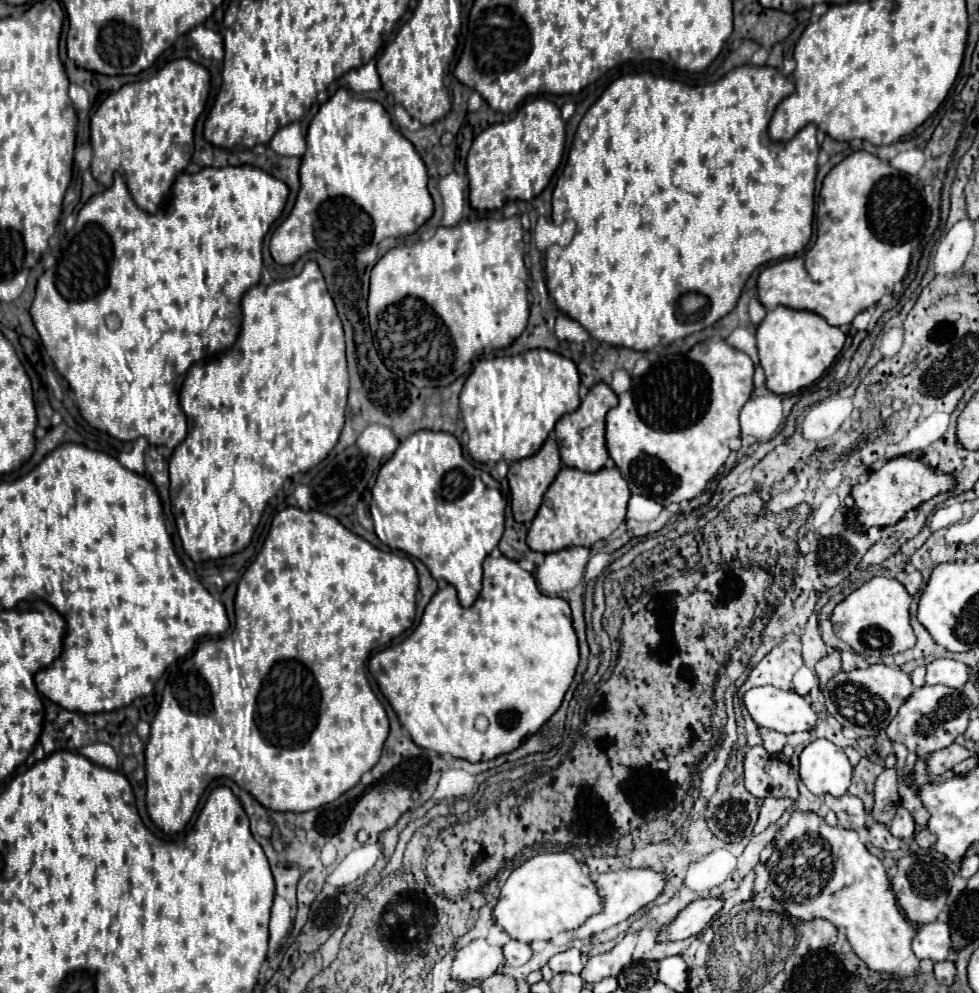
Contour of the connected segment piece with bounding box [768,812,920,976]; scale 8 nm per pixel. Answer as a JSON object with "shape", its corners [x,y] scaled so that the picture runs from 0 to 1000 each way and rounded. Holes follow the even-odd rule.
{"shape":[[[811,818],[807,828],[795,838],[795,858],[784,866],[791,906],[801,908],[807,922],[829,926],[844,924],[864,941],[870,957],[889,977],[917,983],[936,983],[940,967],[932,959],[936,935],[919,920],[911,890],[901,868],[876,846],[872,836],[846,832],[831,818]],[[840,890],[836,900],[817,906],[817,892]]]}

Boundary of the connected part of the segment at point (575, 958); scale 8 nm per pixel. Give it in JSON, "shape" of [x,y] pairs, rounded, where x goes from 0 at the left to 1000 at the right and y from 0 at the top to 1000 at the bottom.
{"shape":[[[582,955],[578,959],[572,959],[568,961],[566,965],[562,965],[560,973],[564,975],[566,981],[570,979],[582,979],[582,981],[592,981],[594,975],[597,975],[597,969],[594,969],[594,959],[588,957],[588,955]]]}

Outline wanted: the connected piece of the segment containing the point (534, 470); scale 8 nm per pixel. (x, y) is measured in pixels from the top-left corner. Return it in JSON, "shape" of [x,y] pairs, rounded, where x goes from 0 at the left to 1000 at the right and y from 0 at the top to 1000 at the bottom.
{"shape":[[[562,439],[556,445],[556,449],[552,451],[552,455],[547,455],[545,459],[521,467],[519,485],[521,485],[521,499],[523,499],[523,518],[525,518],[527,526],[541,528],[545,524],[545,520],[547,520],[547,516],[552,512],[556,495],[566,485],[566,481],[568,481],[568,477],[572,473],[574,473],[574,465],[572,465],[572,457],[570,457],[570,449],[568,449],[566,439]]]}

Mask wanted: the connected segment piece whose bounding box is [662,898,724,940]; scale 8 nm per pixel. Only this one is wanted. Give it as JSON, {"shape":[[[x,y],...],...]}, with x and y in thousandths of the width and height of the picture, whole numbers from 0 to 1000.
{"shape":[[[717,904],[707,908],[701,916],[697,916],[691,926],[680,935],[678,947],[699,947],[705,943],[713,943],[729,924],[731,918],[735,918],[740,912],[737,904]]]}

